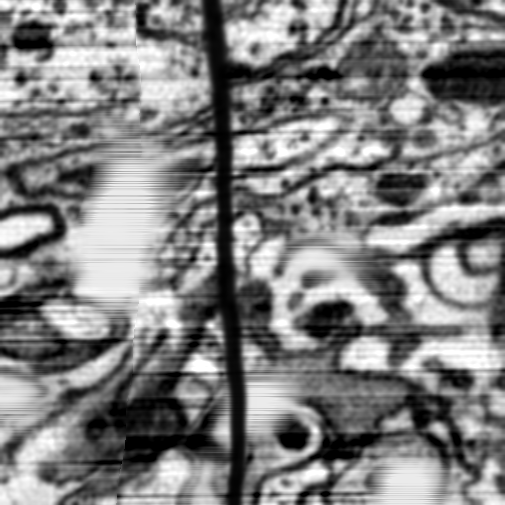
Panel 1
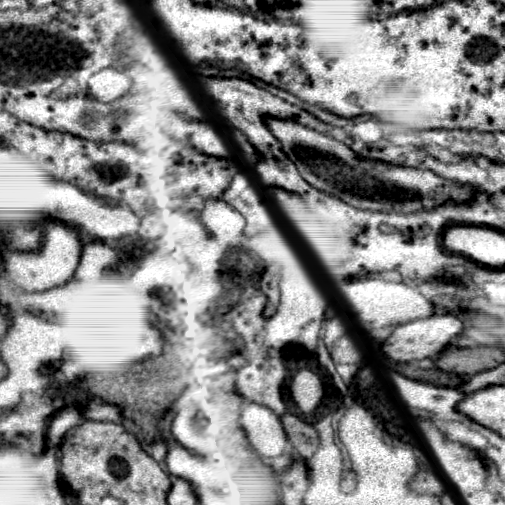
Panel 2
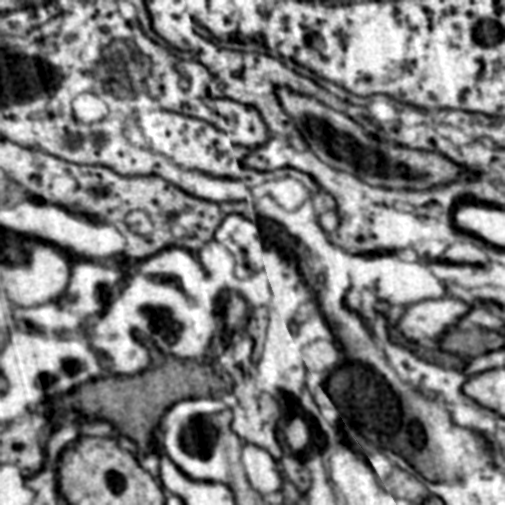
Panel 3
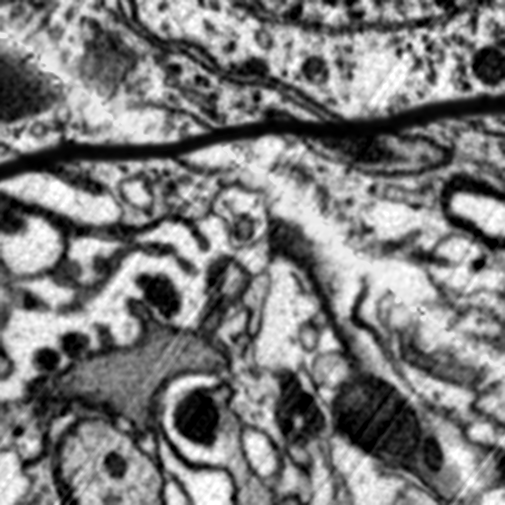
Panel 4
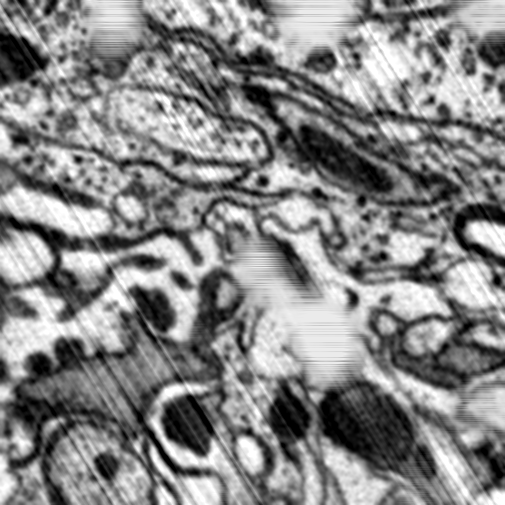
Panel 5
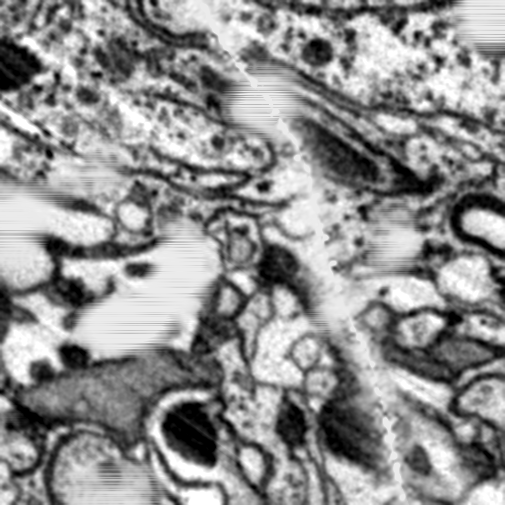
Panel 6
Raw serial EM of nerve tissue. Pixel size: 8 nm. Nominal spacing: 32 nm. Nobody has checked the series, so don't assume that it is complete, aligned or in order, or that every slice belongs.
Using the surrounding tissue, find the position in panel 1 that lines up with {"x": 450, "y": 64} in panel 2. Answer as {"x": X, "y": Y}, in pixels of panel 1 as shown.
{"x": 61, "y": 48}

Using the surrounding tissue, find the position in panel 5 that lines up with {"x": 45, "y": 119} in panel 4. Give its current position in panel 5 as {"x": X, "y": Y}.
{"x": 30, "y": 88}

